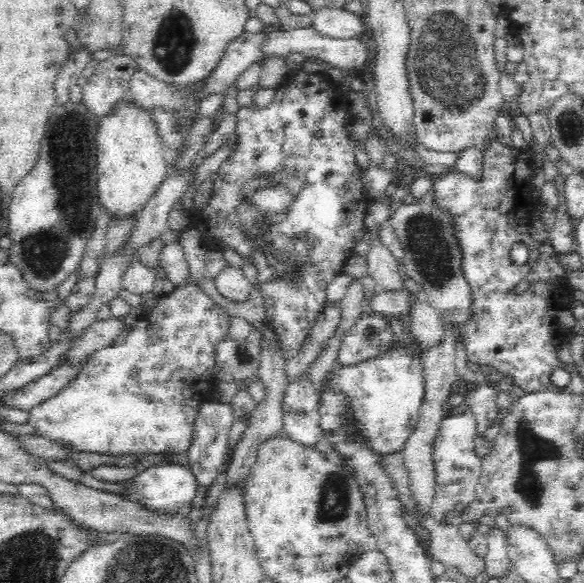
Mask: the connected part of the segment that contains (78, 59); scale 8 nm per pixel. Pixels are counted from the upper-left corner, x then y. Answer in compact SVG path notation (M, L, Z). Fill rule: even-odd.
M76 48L73 49L74 53L70 60L62 66L60 73L58 73L54 86L55 93L55 107L64 107L70 95L70 89L77 84L78 76L82 68L91 60L91 53L78 52Z

